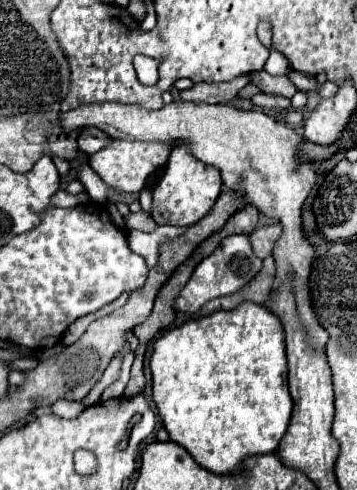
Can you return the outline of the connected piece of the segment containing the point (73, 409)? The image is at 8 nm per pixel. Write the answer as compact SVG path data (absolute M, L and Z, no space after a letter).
M57 400L55 404L51 404L51 412L59 418L77 418L81 412L85 410L83 402L69 402L69 400Z

